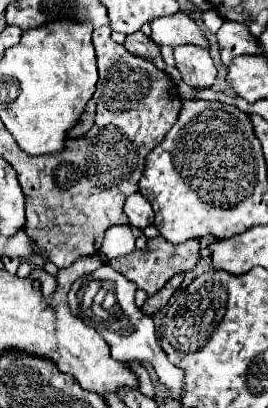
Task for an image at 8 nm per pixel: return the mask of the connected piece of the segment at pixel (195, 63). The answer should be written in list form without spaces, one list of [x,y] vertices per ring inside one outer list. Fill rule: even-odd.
[[[192,44],[180,46],[174,50],[176,68],[182,74],[182,80],[192,88],[210,88],[216,78],[214,62],[204,48],[196,48]]]

